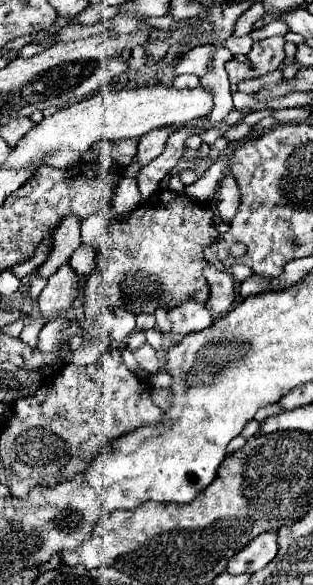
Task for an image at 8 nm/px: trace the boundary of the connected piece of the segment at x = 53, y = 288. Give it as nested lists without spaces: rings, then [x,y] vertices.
[[[61,265],[55,275],[49,277],[45,289],[39,295],[39,309],[41,315],[45,315],[45,321],[57,319],[63,315],[73,301],[77,299],[79,291],[79,277],[71,269],[71,265]]]

